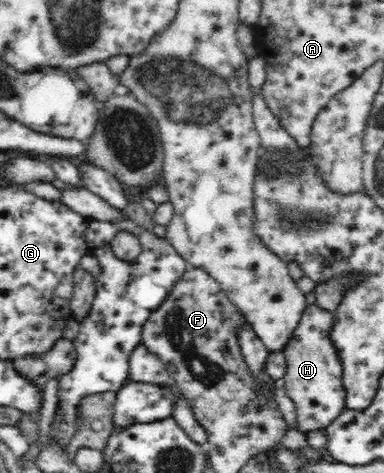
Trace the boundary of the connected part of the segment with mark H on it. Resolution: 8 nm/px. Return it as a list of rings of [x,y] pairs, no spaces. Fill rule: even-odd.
[[[313,304],[306,306],[299,325],[295,328],[289,343],[283,348],[287,371],[284,375],[284,390],[295,402],[297,412],[297,429],[304,433],[311,430],[323,430],[346,407],[344,387],[342,384],[343,367],[340,366],[339,355],[329,337],[332,326],[331,311],[321,309]]]

